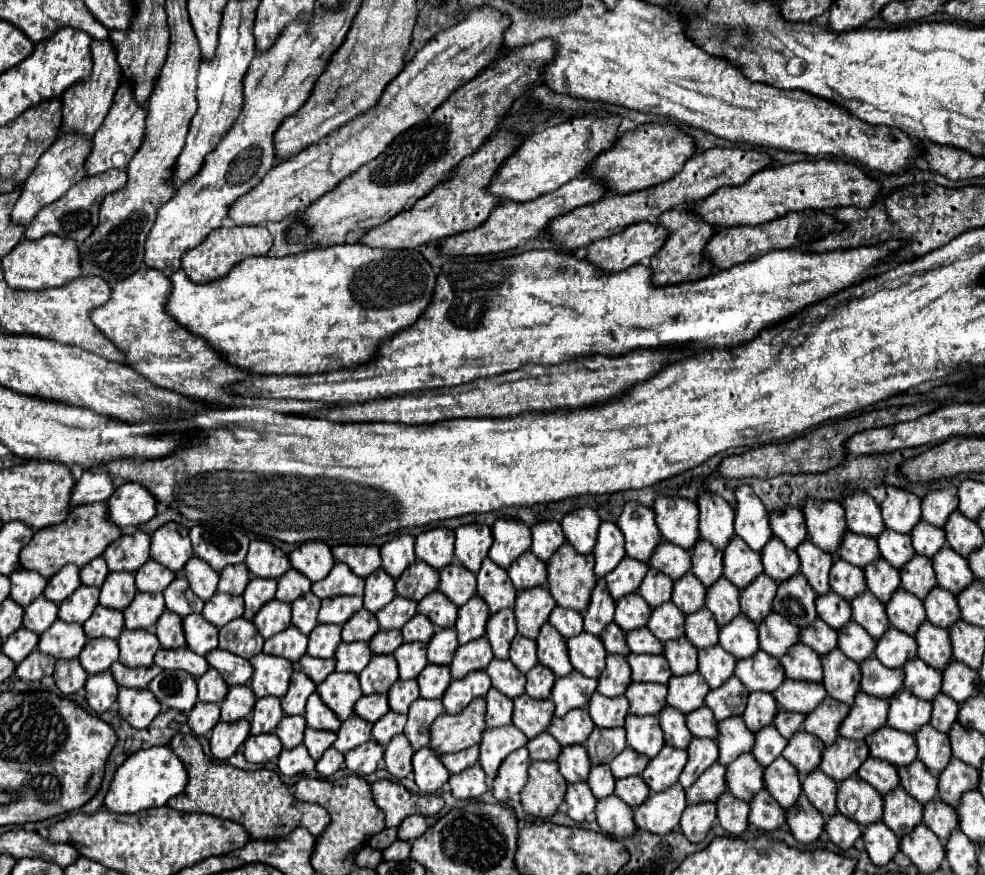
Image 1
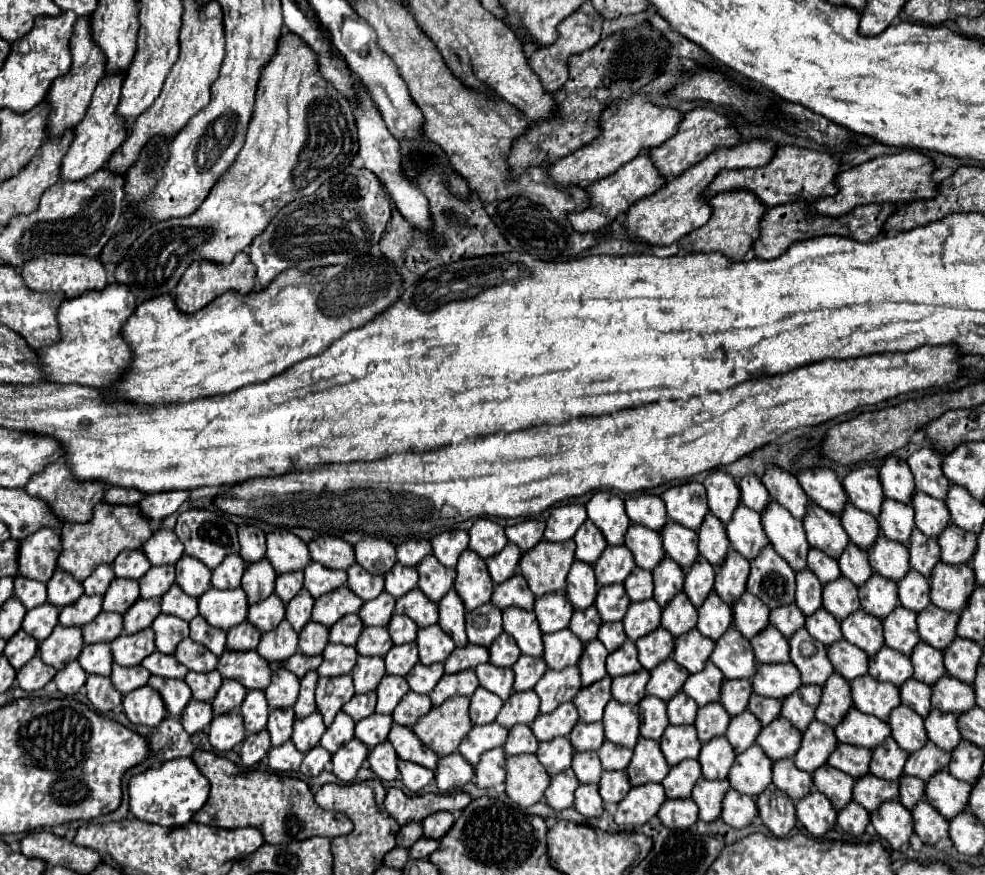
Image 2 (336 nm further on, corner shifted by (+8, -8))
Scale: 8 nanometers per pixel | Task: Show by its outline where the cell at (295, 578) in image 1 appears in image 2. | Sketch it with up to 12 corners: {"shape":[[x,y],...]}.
{"shape":[[303,571],[279,575],[275,595],[287,605],[303,589]]}

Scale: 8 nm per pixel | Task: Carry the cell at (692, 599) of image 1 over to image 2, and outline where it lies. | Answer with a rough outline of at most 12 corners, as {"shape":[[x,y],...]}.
{"shape":[[669,557],[653,571],[655,601],[665,607],[683,591],[685,573]]}

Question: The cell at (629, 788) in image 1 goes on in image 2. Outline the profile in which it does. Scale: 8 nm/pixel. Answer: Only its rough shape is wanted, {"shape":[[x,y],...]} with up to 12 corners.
{"shape":[[605,771],[599,793],[619,803],[631,785],[625,771]]}

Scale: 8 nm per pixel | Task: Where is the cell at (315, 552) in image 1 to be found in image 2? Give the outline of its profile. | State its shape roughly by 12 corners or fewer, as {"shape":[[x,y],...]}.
{"shape":[[293,533],[267,535],[267,559],[277,575],[311,563],[307,545]]}

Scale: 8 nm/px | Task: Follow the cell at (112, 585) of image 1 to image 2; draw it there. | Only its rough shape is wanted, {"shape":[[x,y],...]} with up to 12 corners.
{"shape":[[113,579],[103,611],[125,613],[139,599],[135,579]]}

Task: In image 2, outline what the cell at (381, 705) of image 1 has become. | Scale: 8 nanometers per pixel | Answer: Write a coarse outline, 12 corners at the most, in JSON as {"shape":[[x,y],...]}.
{"shape":[[373,691],[355,695],[343,711],[357,723],[375,713]]}

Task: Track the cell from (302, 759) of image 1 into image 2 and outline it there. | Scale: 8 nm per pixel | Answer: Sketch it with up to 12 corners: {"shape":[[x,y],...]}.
{"shape":[[293,741],[273,747],[267,765],[273,771],[299,771],[303,753]]}

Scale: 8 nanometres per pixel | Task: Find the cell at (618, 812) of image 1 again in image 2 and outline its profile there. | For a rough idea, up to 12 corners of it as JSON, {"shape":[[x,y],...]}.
{"shape":[[579,785],[575,809],[601,817],[603,801],[597,785]]}

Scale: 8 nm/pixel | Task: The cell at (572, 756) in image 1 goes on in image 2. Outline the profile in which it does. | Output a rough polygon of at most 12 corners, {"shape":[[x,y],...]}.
{"shape":[[565,737],[539,743],[537,757],[553,777],[571,767]]}

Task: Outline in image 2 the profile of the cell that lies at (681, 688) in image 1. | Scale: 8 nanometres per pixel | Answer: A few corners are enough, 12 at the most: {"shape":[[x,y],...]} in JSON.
{"shape":[[669,657],[651,671],[647,695],[669,701],[687,669]]}

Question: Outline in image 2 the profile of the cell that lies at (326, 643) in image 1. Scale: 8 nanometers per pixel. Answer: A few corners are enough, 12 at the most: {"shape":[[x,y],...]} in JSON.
{"shape":[[309,621],[299,633],[303,655],[321,655],[329,629]]}

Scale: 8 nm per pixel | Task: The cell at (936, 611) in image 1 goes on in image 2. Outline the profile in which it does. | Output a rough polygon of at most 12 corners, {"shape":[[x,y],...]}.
{"shape":[[911,569],[899,583],[899,601],[921,613],[931,603],[929,581]]}

